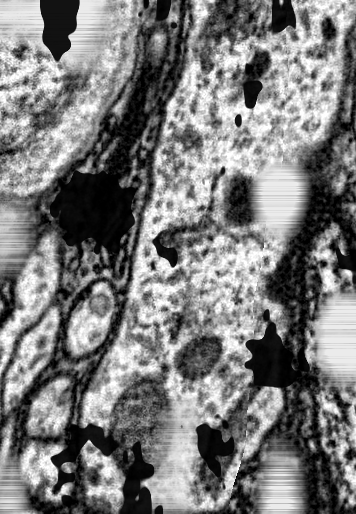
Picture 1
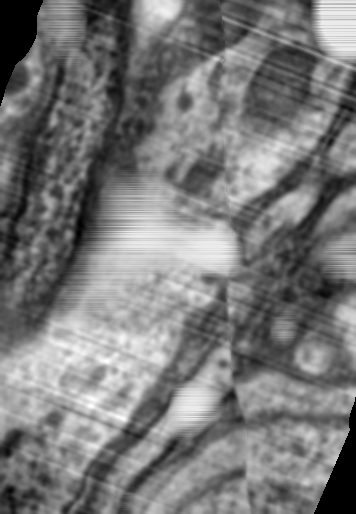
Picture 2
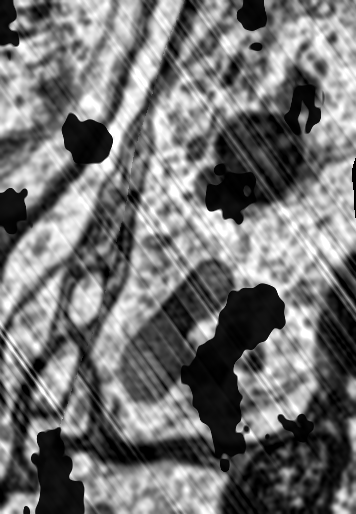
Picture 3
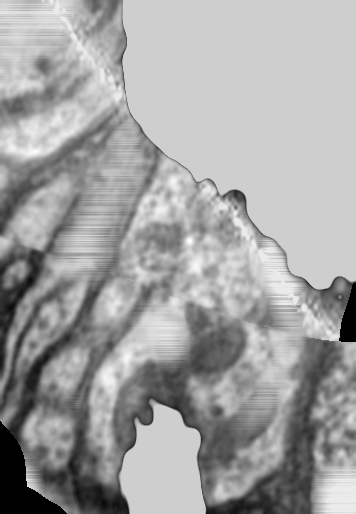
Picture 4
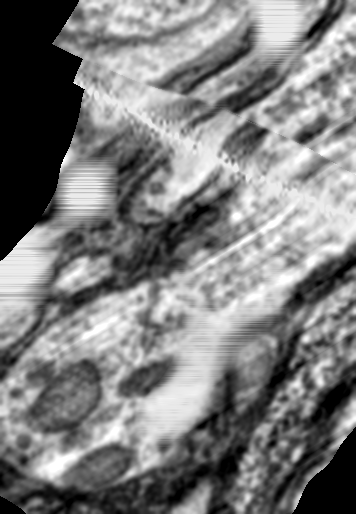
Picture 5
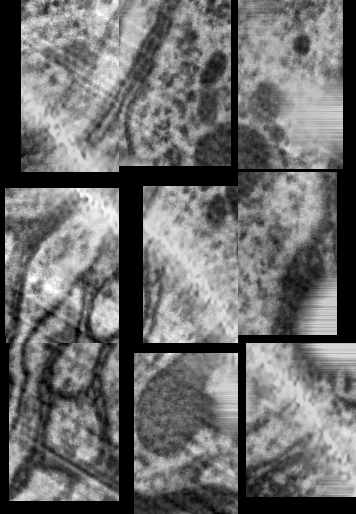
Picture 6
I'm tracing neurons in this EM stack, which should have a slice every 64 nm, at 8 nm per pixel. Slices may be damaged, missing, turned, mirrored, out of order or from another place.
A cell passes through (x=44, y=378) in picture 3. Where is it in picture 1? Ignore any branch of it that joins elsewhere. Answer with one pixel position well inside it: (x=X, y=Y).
(x=51, y=407)

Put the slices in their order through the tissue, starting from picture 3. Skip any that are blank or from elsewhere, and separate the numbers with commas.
3, 6, 4, 1, 2, 5

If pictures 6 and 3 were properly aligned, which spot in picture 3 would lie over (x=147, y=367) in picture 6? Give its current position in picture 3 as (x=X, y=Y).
(x=130, y=324)

